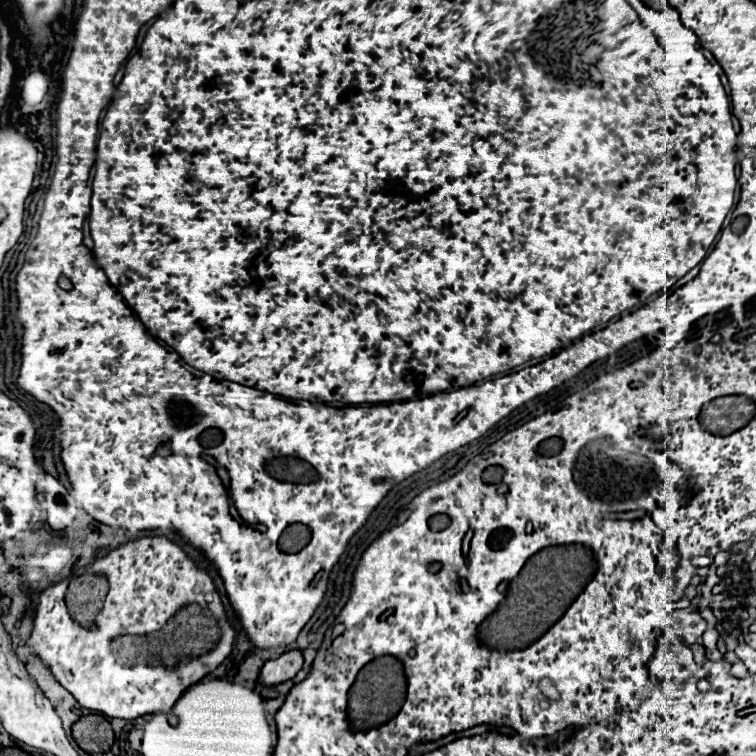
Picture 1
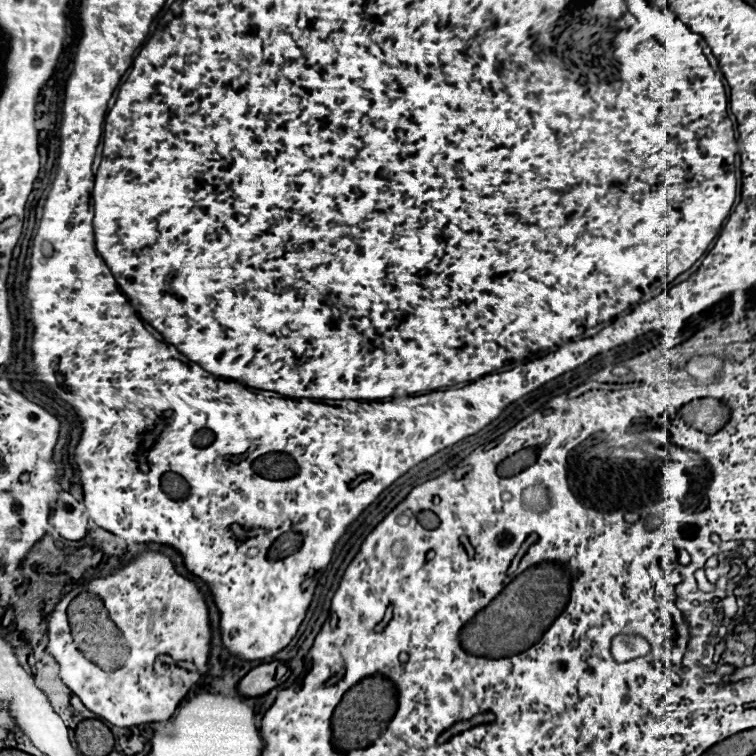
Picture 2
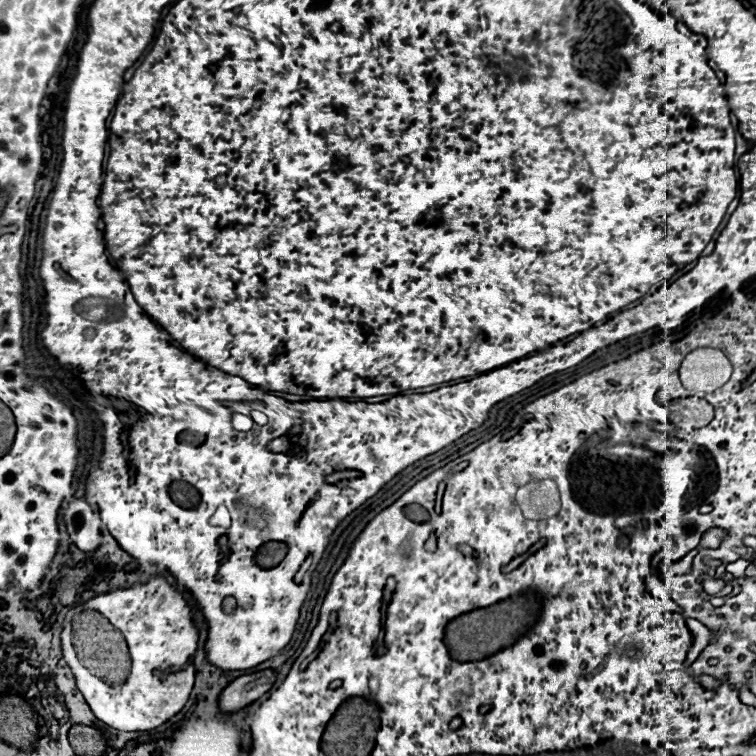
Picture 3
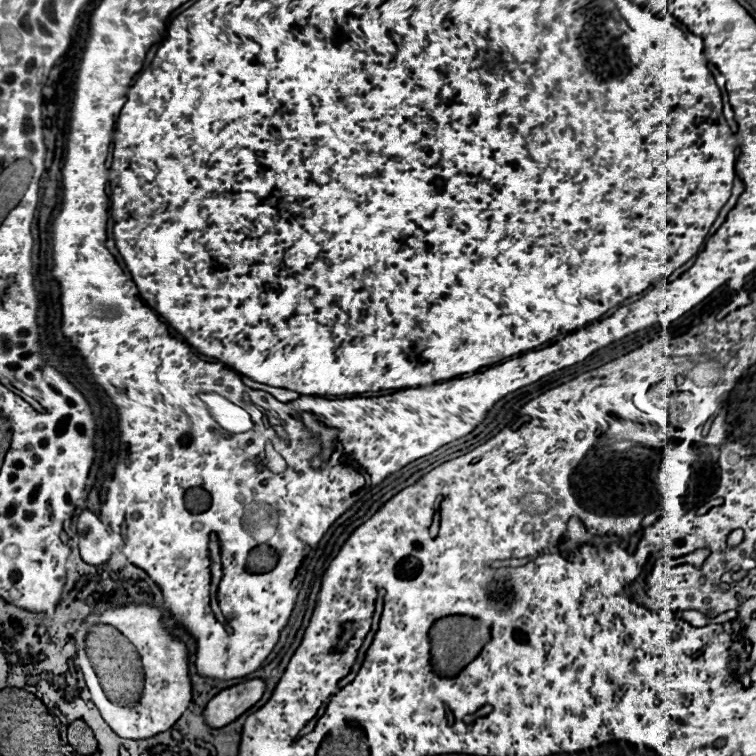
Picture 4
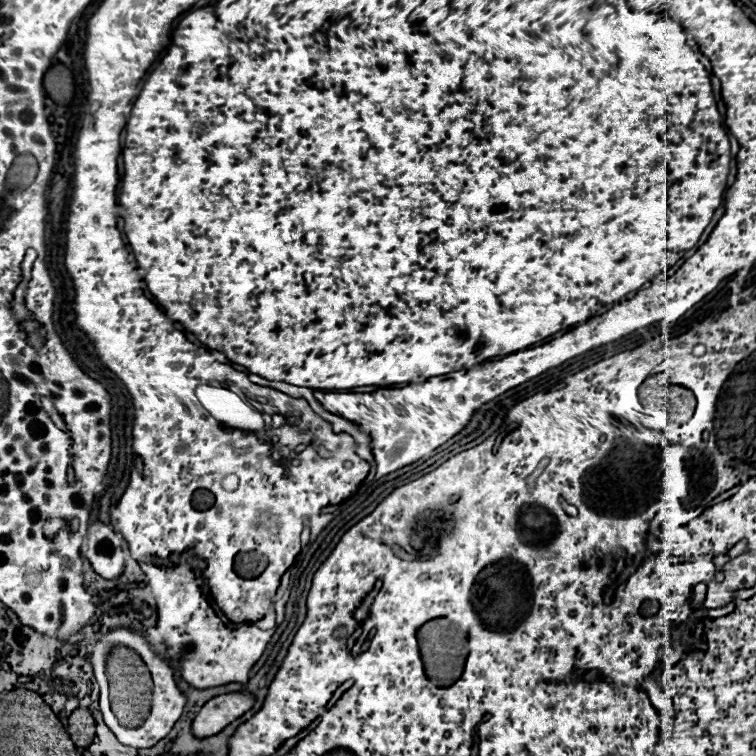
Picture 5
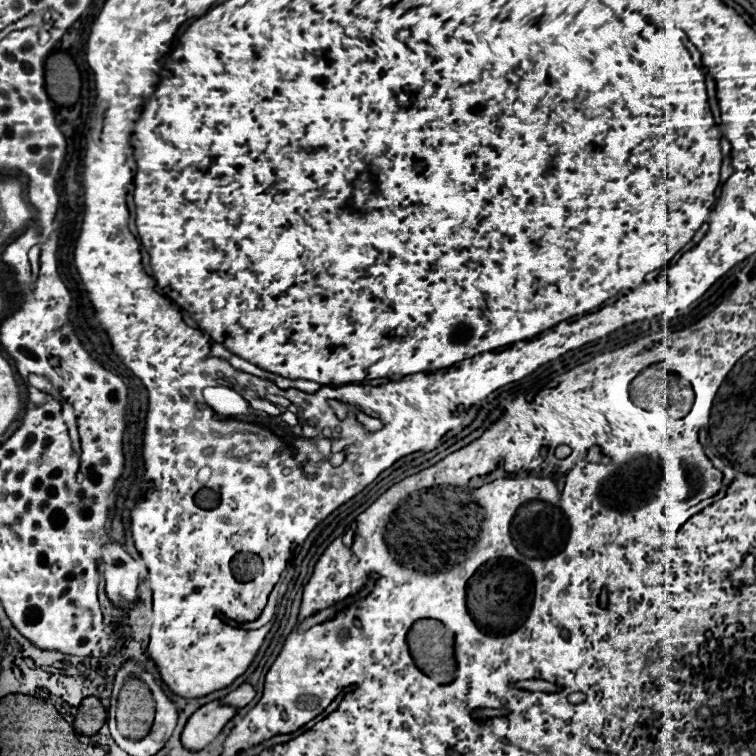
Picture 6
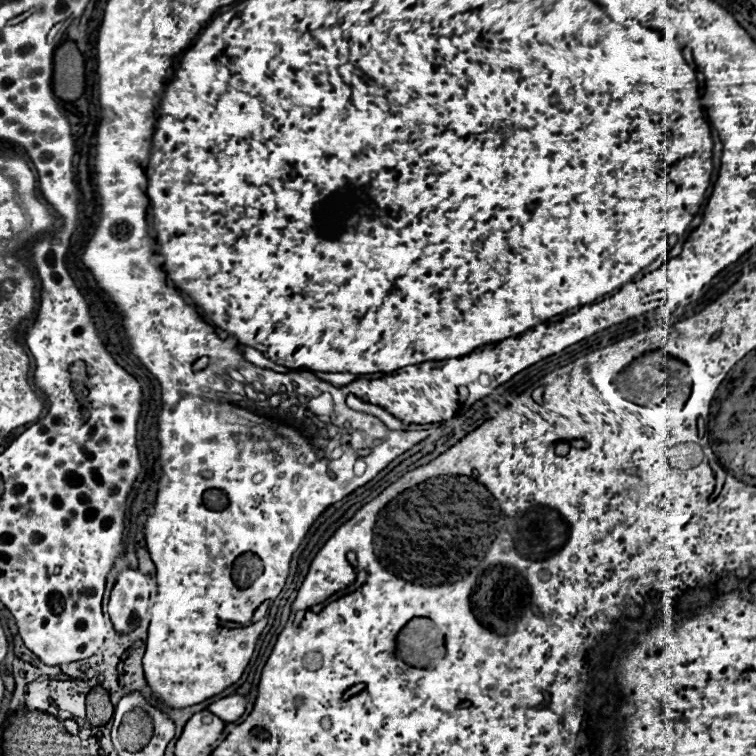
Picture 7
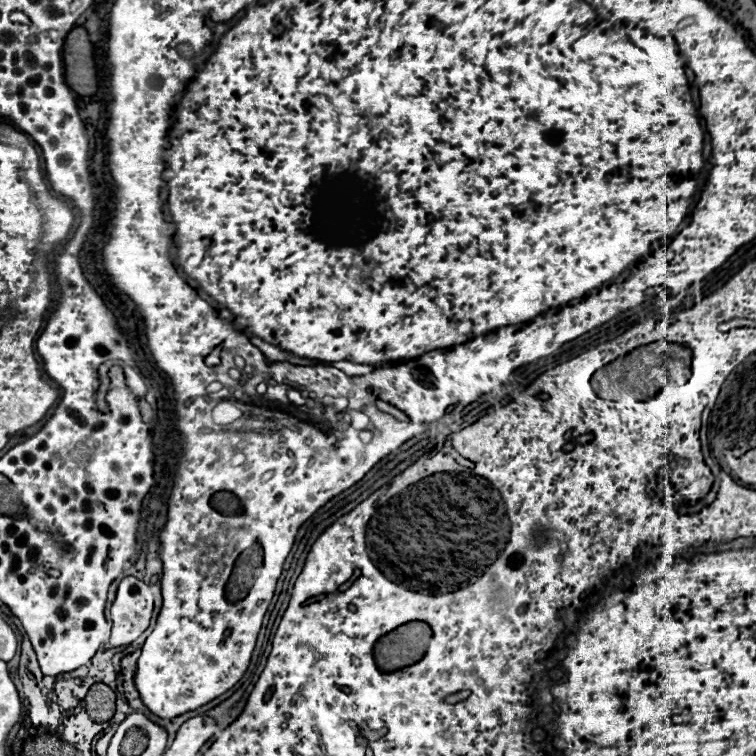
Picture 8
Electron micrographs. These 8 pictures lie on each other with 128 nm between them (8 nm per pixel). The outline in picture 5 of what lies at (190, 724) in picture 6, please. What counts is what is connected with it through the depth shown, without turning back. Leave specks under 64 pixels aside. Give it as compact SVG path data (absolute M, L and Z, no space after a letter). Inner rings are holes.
M230 692L212 698L200 710L200 714L192 722L192 734L196 738L214 736L224 730L230 722L244 716L254 706L252 692Z

